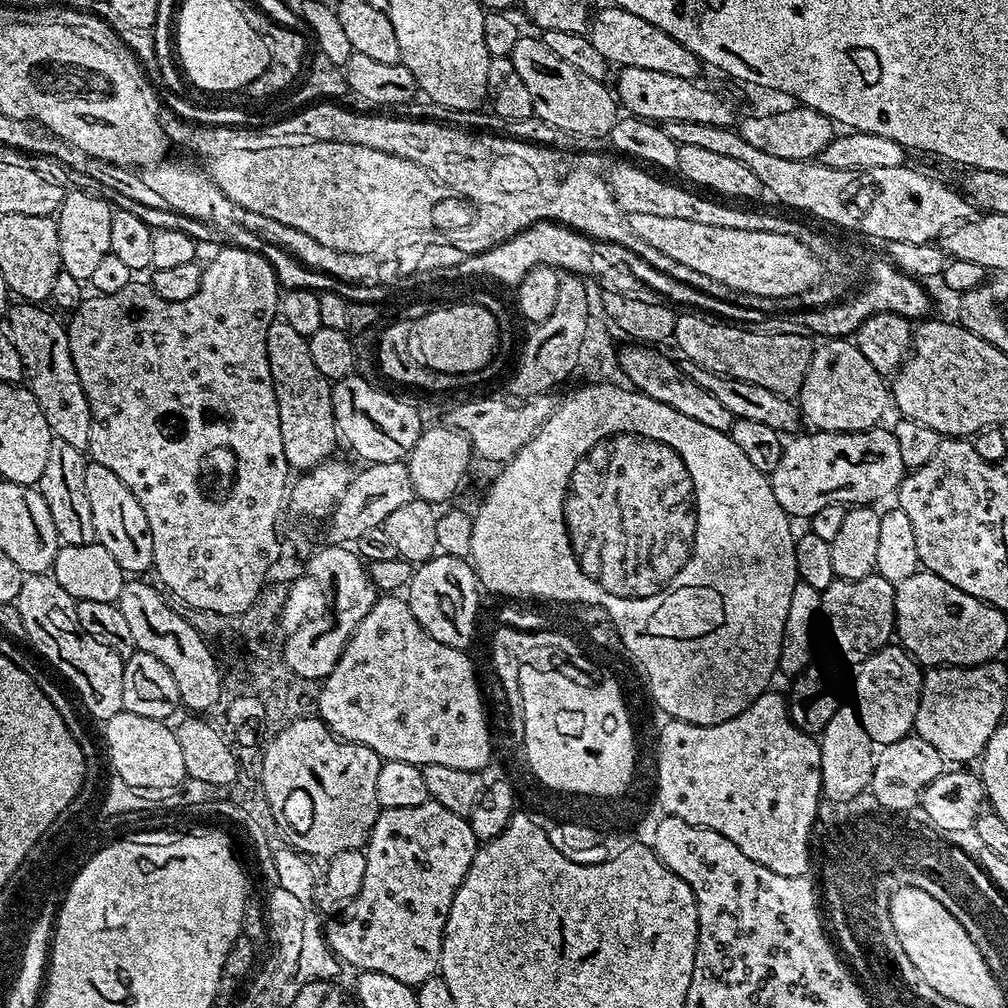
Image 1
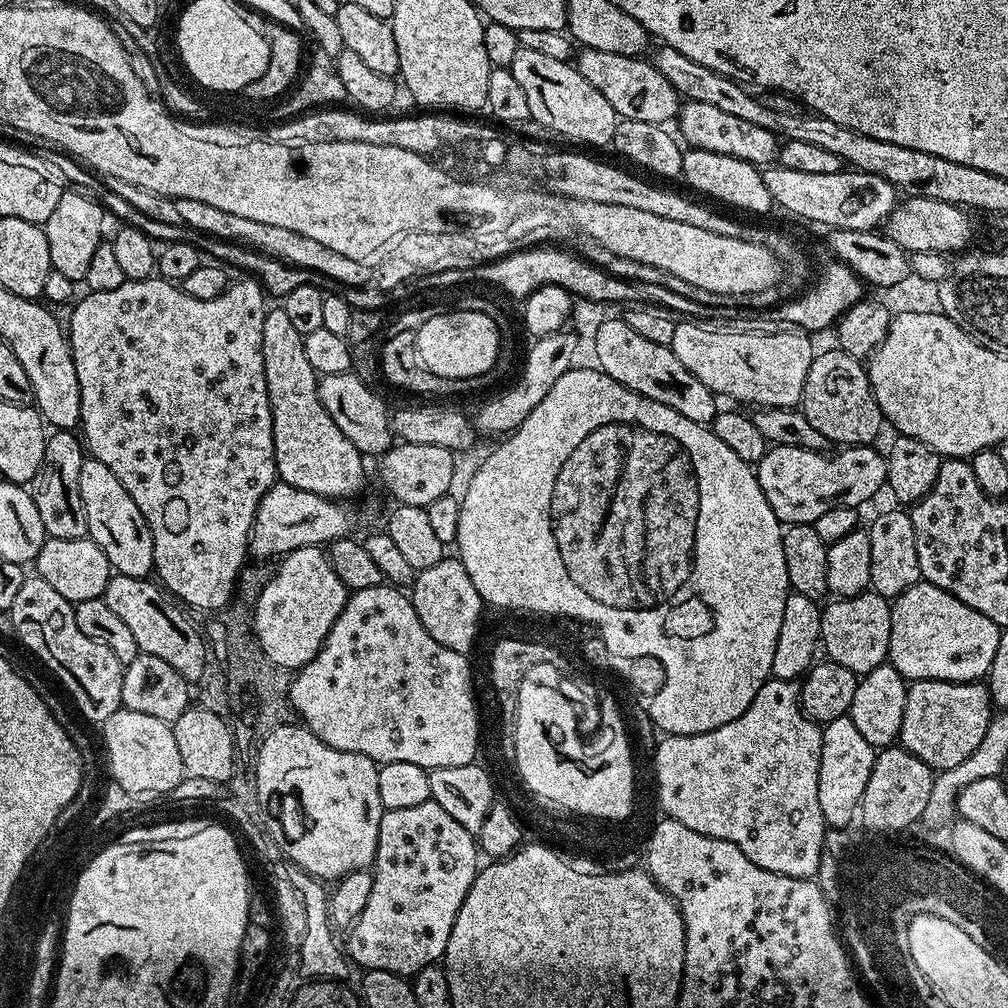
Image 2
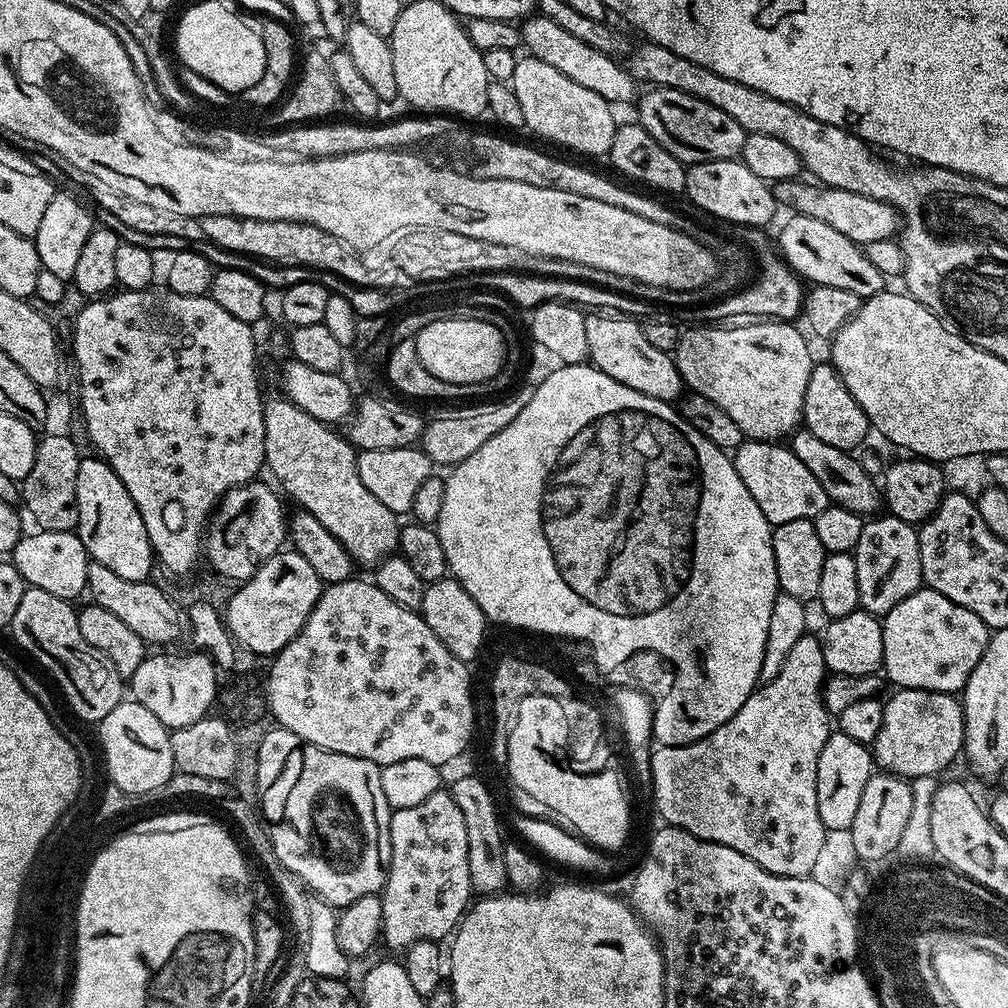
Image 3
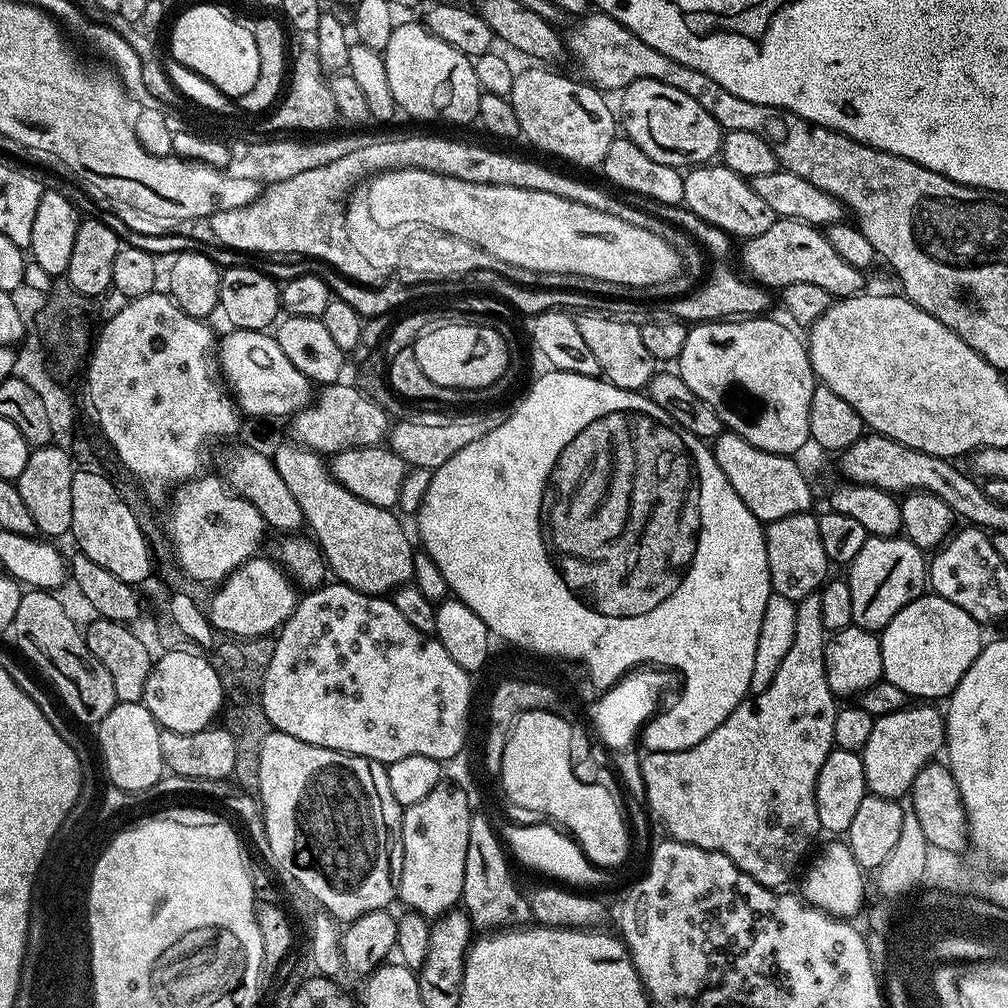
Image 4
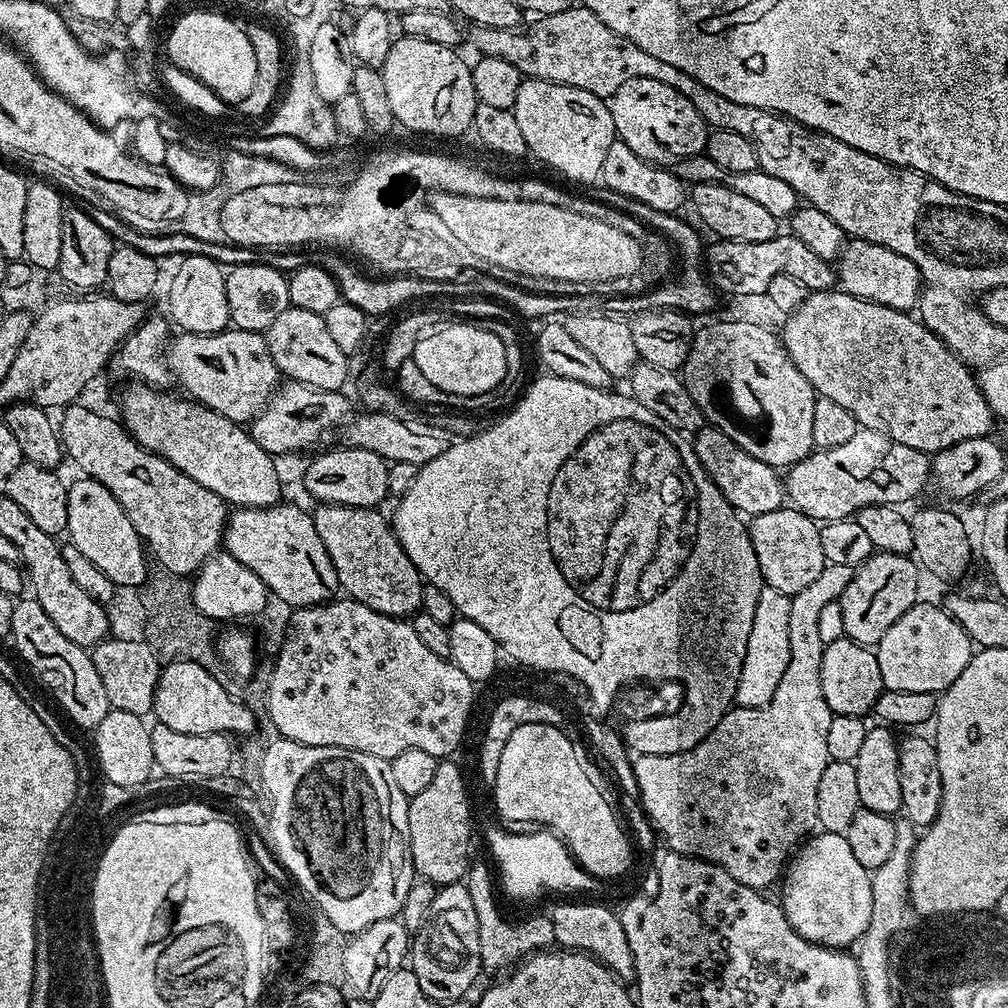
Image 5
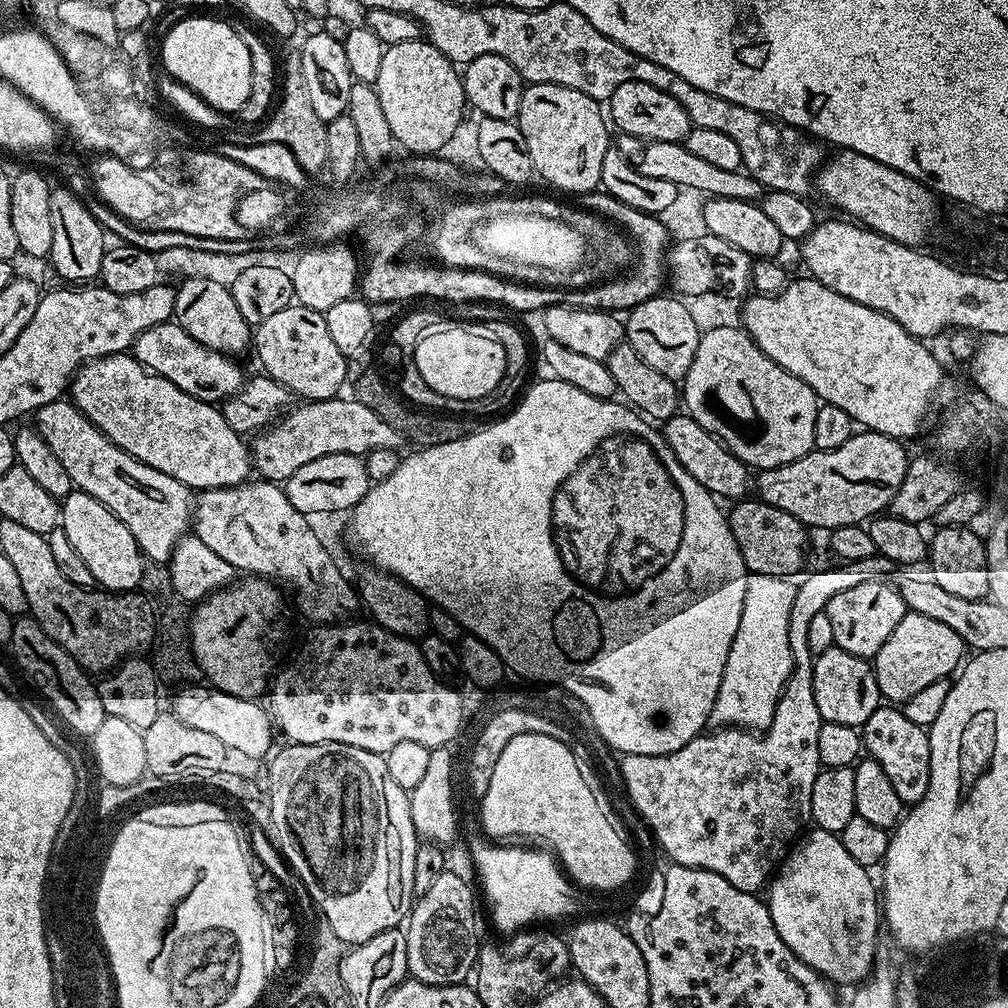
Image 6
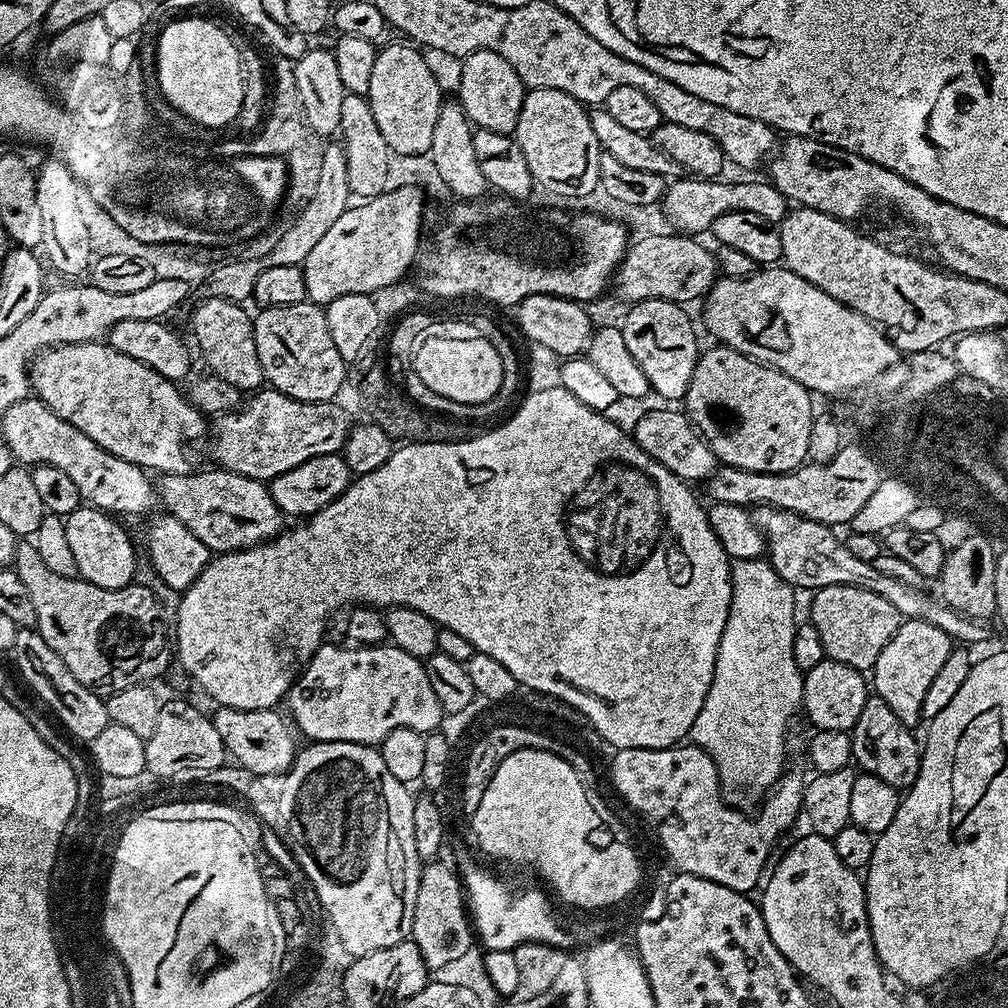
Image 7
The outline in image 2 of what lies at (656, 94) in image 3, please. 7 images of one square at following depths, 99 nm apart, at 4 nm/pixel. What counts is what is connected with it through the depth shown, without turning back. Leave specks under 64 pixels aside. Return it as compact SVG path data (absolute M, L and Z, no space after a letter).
M710 102L681 103L678 113L678 136L685 145L702 150L710 150L714 154L726 154L730 158L745 160L747 164L768 166L777 159L778 137L762 126L754 126L754 122L745 122L742 118L734 118L734 114L726 114L718 110L718 106L710 106Z

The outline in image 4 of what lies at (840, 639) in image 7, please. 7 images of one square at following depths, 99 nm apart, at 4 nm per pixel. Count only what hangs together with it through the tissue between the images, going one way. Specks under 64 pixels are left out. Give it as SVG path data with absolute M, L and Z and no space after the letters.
M907 535L869 536L866 546L858 550L857 556L846 568L850 596L854 601L853 625L883 630L898 610L925 595L930 584L928 566L925 549L919 548Z

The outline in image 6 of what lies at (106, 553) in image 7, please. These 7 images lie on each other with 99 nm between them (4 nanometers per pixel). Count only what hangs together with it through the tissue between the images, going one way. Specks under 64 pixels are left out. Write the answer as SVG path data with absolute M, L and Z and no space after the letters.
M74 490L61 503L59 527L64 529L66 538L70 538L74 550L78 550L101 589L113 594L132 594L140 588L146 557L136 545L134 534L130 534L124 523L109 508L102 506L98 498Z

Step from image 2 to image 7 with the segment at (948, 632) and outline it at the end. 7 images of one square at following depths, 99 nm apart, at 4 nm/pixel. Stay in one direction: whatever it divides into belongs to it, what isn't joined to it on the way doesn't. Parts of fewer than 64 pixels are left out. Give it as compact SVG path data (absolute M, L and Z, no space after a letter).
M904 620L882 654L878 654L876 667L871 669L870 684L875 695L881 696L903 724L916 726L922 720L922 698L926 698L930 682L934 682L938 670L942 670L946 658L953 650L952 637L938 630L938 626L930 626L930 622L921 620Z

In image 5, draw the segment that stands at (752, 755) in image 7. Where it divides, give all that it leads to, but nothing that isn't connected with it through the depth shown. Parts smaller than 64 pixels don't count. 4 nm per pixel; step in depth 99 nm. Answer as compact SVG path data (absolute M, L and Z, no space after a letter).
M764 587L758 594L758 607L754 610L754 626L750 626L750 642L746 642L746 658L742 674L736 683L735 703L742 708L766 706L790 666L790 602L791 596L777 588Z

